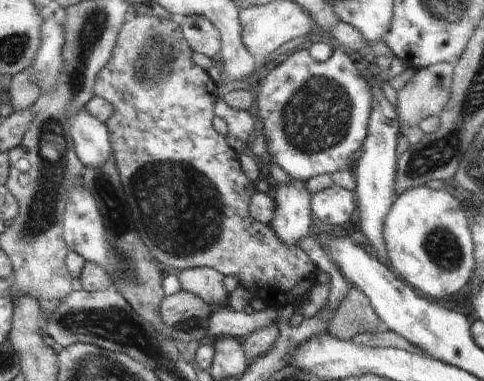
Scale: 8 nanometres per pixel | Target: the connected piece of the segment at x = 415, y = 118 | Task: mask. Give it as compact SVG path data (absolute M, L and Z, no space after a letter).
M440 63L422 68L400 90L396 91L397 116L406 126L419 126L428 117L438 117L449 101L453 81L453 66Z

